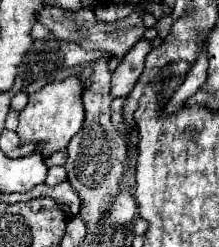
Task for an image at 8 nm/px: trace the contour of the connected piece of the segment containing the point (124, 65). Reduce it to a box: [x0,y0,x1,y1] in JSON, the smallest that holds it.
[112,41,150,99]

